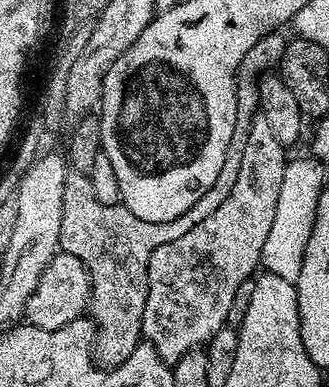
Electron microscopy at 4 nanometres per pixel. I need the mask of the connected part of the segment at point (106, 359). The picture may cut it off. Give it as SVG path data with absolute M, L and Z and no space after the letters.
M273 30L258 38L250 50L246 50L246 55L242 62L238 62L236 71L236 101L238 110L236 111L236 125L234 126L234 138L230 138L230 146L226 146L226 158L222 161L222 170L218 178L214 178L214 186L186 210L178 218L170 222L146 222L138 218L135 214L130 214L130 210L122 203L107 204L98 202L94 198L94 186L90 178L82 172L69 171L64 189L62 190L62 230L60 231L60 251L66 254L74 254L82 266L86 266L88 275L92 278L92 297L88 299L88 312L93 324L96 325L96 339L92 342L92 358L102 368L117 368L130 354L134 352L137 344L141 343L142 333L140 323L142 314L146 310L146 298L148 297L148 267L150 258L158 246L166 246L166 242L174 242L174 238L182 238L189 230L199 228L200 223L205 218L210 218L222 202L226 202L230 190L234 190L234 181L238 179L238 169L242 167L242 154L246 150L246 138L252 125L252 120L258 114L260 106L260 78L269 70L275 69L279 65L282 54L286 50L288 40L285 33L280 30Z

